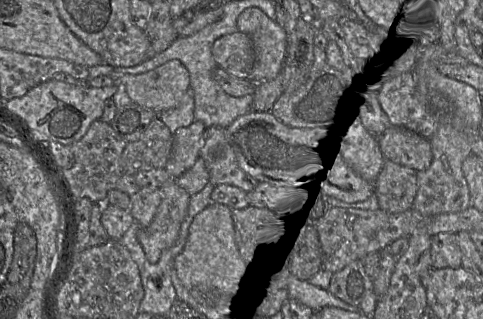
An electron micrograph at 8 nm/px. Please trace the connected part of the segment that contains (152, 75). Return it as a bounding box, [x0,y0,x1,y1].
[113,60,190,113]

